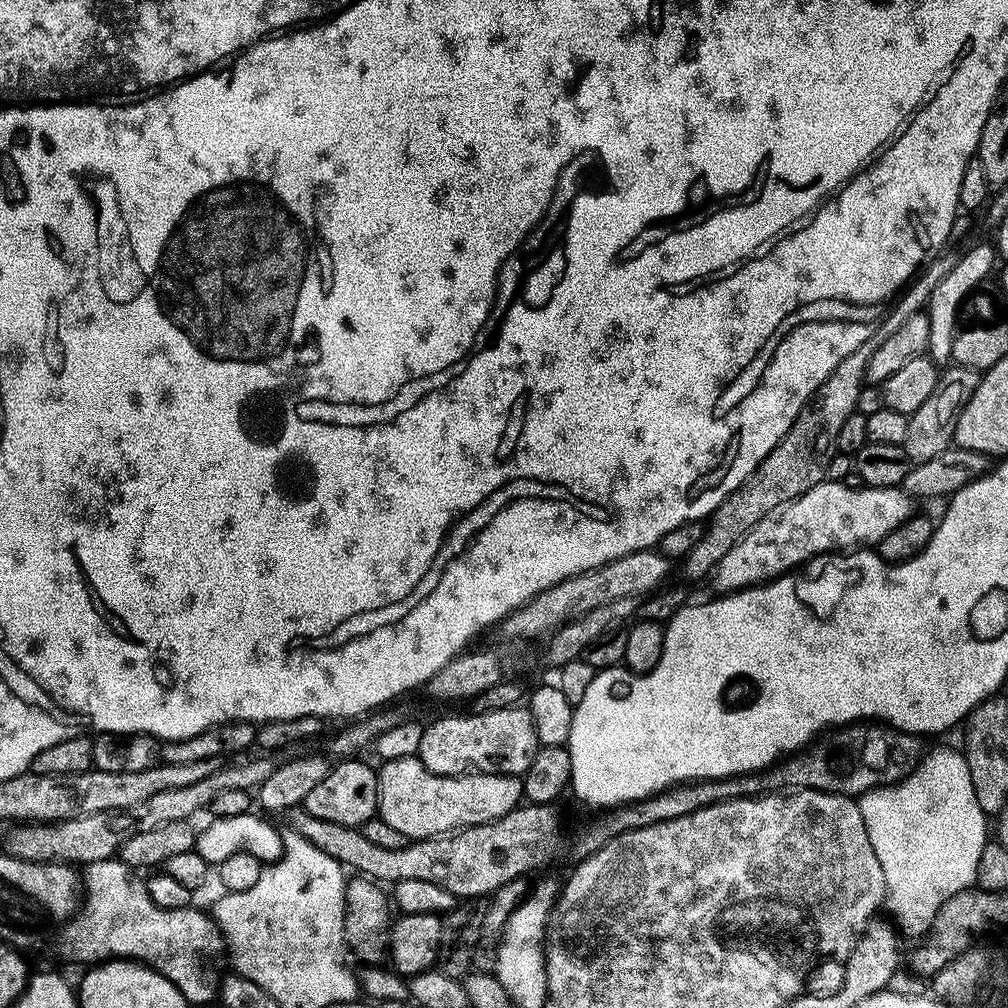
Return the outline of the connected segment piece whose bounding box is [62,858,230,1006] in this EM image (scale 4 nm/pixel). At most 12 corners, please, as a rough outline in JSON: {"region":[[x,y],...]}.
{"region":[[120,858],[87,865],[63,933],[76,964],[147,962],[217,1003],[228,939],[162,910]]}

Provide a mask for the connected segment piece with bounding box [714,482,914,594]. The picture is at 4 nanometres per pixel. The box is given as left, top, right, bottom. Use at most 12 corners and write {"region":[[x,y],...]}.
{"region":[[819,484],[762,518],[724,594],[817,556],[878,546],[914,515],[903,488]]}

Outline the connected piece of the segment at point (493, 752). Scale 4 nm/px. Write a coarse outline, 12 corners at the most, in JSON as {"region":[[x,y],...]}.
{"region":[[519,706],[424,730],[436,776],[524,778],[541,748]]}

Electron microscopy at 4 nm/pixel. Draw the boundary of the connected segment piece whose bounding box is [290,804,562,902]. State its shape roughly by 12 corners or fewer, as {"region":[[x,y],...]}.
{"region":[[520,806],[451,835],[374,846],[291,813],[295,831],[380,886],[491,897],[560,850],[560,812]]}

